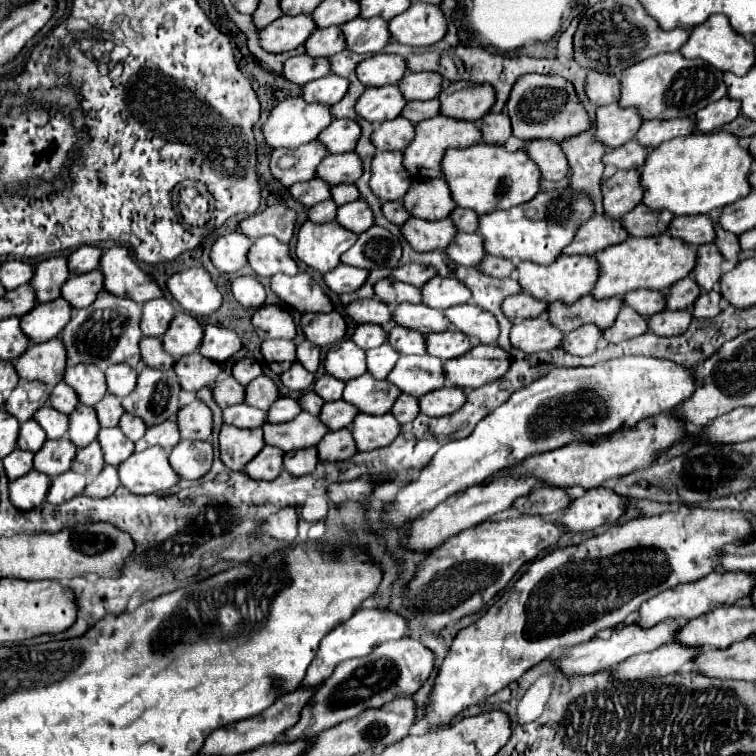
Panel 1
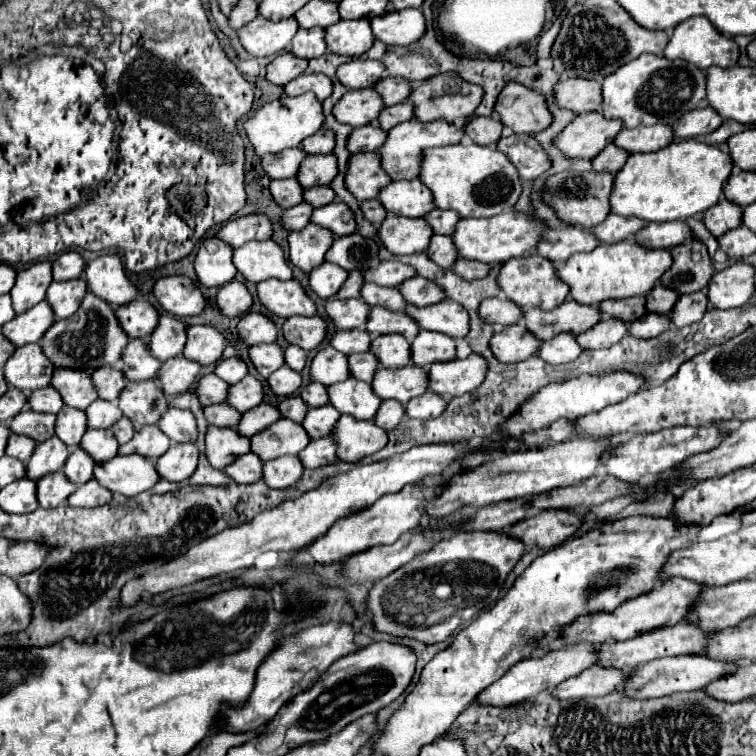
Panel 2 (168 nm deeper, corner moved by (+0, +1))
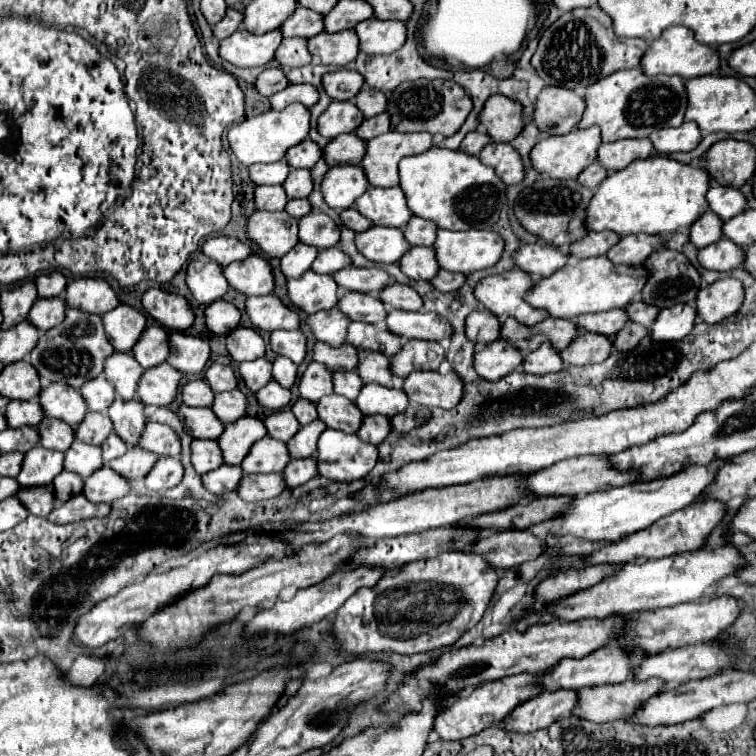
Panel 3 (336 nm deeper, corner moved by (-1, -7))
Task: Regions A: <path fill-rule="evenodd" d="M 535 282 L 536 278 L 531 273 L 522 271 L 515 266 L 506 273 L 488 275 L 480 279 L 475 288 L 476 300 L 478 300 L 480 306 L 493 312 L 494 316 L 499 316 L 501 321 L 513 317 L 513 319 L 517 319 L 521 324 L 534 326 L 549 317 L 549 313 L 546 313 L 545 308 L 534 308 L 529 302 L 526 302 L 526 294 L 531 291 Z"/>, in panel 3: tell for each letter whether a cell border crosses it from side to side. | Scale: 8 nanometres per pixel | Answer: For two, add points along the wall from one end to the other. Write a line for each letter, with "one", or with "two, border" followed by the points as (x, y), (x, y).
A: one

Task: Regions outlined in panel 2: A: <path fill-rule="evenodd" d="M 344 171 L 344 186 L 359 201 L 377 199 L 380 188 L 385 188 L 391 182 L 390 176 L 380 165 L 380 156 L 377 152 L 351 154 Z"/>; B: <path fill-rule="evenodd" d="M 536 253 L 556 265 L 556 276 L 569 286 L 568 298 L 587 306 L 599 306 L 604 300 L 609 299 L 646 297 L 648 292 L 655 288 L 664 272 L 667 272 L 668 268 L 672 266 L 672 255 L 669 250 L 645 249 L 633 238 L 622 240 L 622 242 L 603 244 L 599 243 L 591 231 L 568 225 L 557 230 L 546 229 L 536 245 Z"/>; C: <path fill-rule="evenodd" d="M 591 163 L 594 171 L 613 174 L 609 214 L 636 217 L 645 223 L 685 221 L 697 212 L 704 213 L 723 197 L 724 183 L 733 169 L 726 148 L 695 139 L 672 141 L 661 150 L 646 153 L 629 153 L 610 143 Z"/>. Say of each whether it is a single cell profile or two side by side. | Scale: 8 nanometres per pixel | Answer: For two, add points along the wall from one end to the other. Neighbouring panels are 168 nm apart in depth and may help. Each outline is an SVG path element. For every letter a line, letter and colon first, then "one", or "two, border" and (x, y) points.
A: one
B: two, border (599, 245), (596, 245), (590, 251), (574, 253), (556, 266)
C: two, border (629, 153), (623, 165), (613, 175)

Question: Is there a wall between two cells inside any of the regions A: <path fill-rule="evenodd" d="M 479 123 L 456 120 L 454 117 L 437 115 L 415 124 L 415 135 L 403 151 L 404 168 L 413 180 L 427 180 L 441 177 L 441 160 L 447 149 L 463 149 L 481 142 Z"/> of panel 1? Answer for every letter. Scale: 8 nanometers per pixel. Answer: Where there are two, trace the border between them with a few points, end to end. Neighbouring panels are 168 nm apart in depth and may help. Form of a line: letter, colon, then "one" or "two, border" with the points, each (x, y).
A: one

